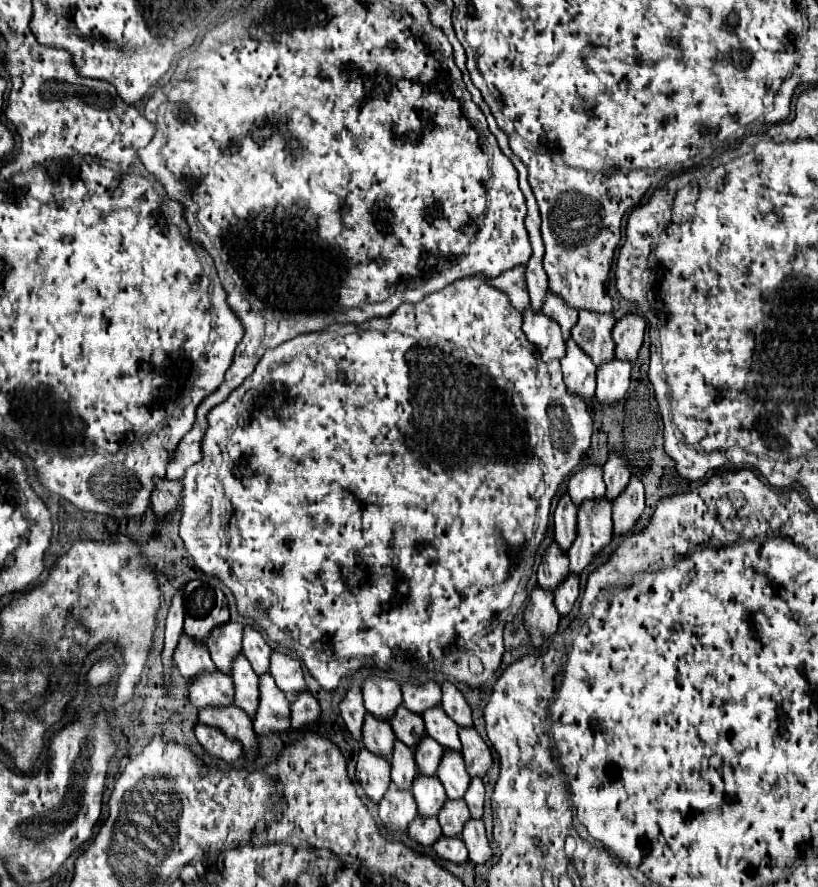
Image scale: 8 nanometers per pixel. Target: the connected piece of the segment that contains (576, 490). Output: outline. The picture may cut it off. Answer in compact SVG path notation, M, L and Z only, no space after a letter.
M582 465L576 475L568 479L568 493L576 505L580 505L586 499L598 499L606 493L604 479L602 479L602 467L600 465Z

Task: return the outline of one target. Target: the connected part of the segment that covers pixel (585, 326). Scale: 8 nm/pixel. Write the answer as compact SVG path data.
M580 311L578 323L572 329L572 339L592 357L596 365L614 357L614 341L612 341L612 327L616 317L596 315L596 311Z

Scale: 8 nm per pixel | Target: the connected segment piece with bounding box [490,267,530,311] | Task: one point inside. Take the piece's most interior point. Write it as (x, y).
(512, 284)

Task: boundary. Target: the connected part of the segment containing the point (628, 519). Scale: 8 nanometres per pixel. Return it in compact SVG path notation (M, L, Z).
M632 475L628 487L614 499L614 535L624 535L632 531L638 517L644 511L644 485L640 475Z

